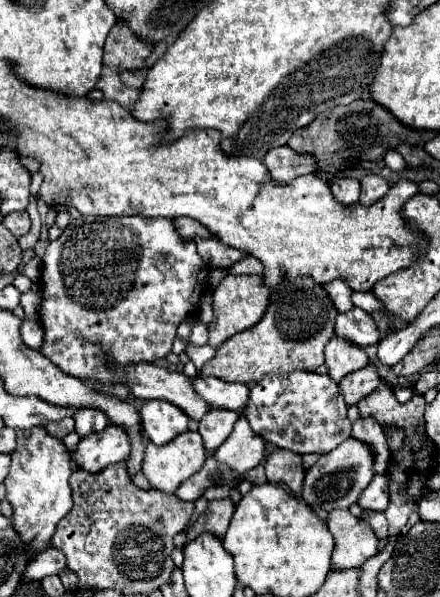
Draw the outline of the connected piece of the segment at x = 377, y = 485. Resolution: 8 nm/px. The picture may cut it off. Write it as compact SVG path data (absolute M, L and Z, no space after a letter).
M374 475L370 485L358 497L358 505L362 509L372 509L372 511L384 511L388 501L390 501L390 495L388 495L388 487L386 487L386 477L384 475Z

